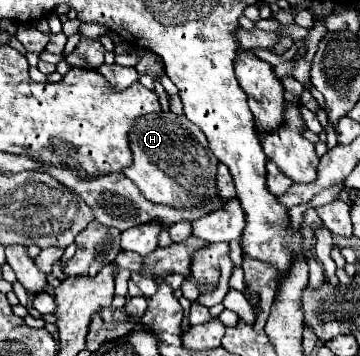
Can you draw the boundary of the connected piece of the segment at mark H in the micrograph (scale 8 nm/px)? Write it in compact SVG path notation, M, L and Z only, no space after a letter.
M171 112L141 116L129 132L129 144L133 162L123 168L123 174L139 186L147 200L175 208L193 208L201 202L195 202L195 198L217 198L215 168L219 162L209 148L207 136L185 116Z

